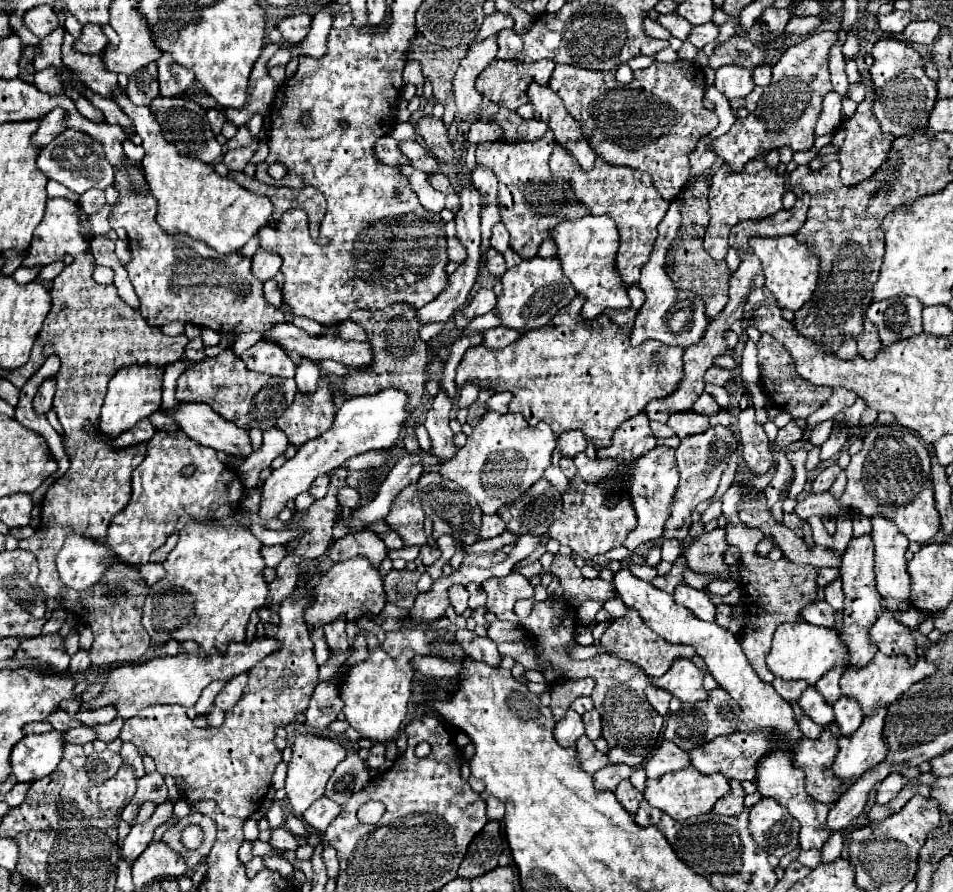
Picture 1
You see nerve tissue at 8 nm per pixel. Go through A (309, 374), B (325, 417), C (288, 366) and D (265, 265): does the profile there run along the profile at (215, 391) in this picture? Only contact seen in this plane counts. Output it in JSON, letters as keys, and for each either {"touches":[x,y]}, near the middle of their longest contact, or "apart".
{"A":{"touches":[295,384]},"B":{"touches":[286,408]},"C":{"touches":[262,373]},"D":"apart"}

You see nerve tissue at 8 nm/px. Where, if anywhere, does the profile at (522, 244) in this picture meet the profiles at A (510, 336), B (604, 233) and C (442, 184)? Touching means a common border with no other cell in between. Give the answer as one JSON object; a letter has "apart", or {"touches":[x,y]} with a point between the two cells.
{"A":"apart","B":{"touches":[565,220]},"C":"apart"}

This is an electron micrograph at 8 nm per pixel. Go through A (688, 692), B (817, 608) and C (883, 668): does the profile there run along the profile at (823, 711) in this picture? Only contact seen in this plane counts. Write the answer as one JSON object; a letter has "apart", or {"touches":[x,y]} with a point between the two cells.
{"A":"apart","B":"apart","C":"apart"}

